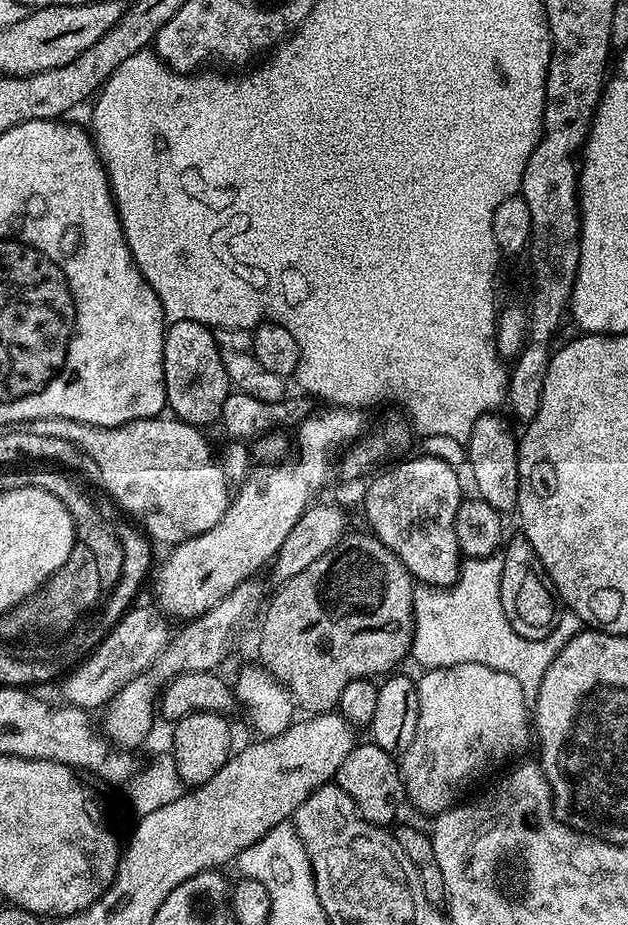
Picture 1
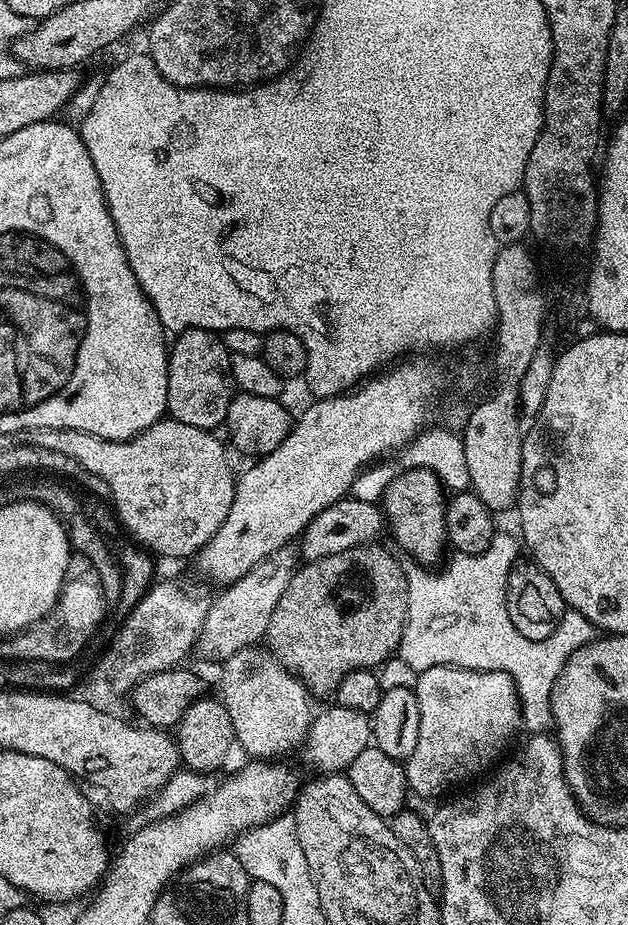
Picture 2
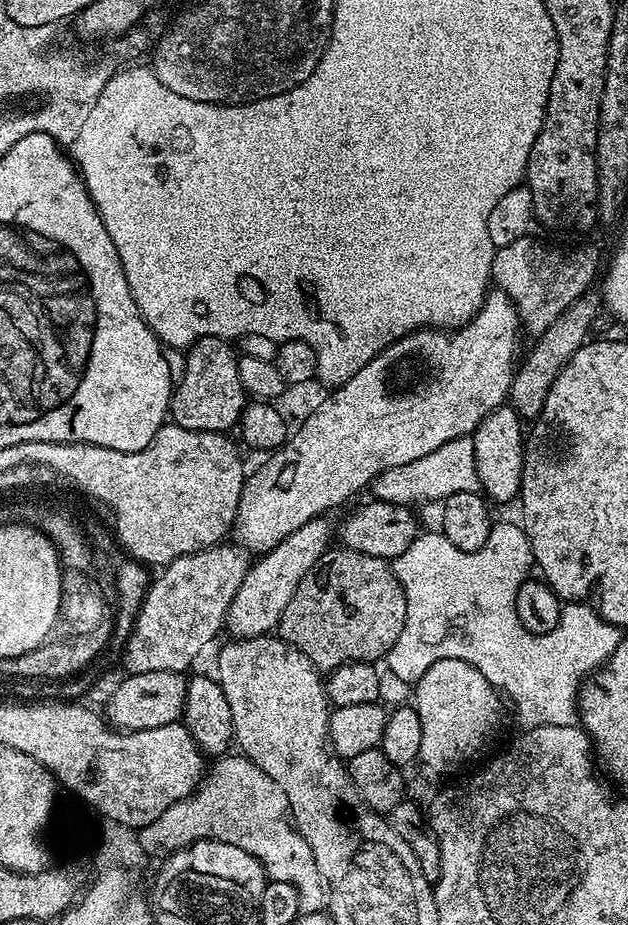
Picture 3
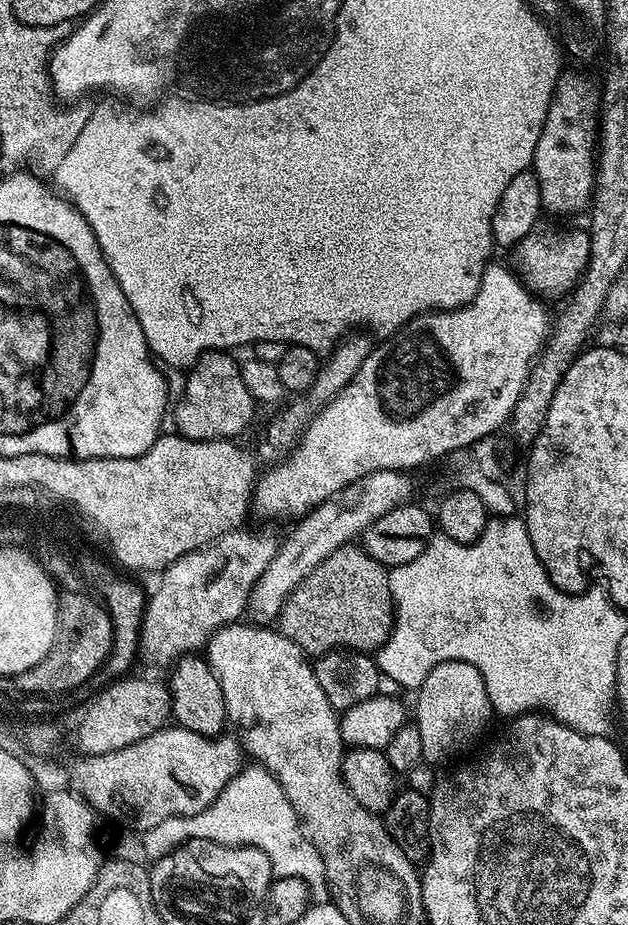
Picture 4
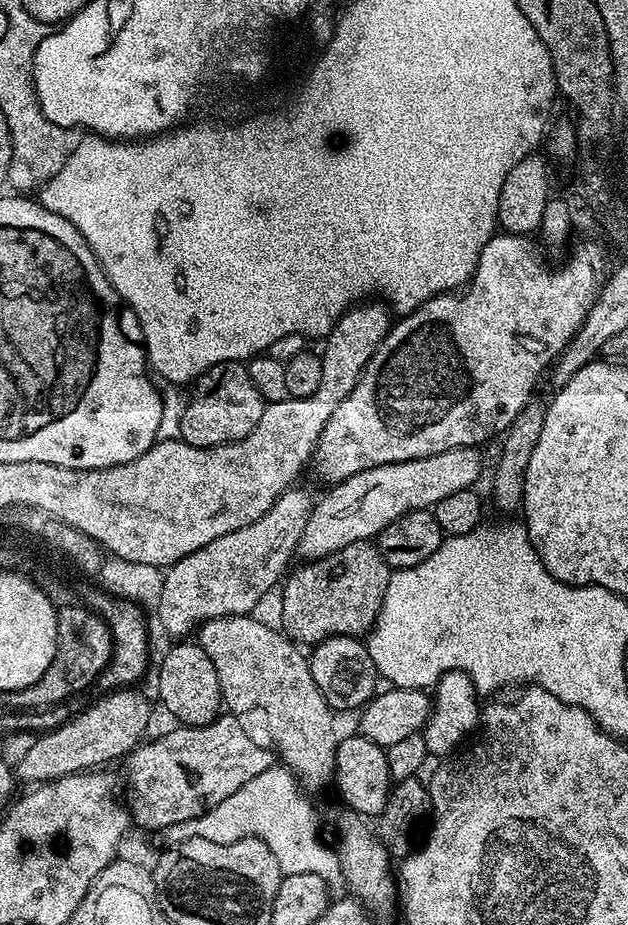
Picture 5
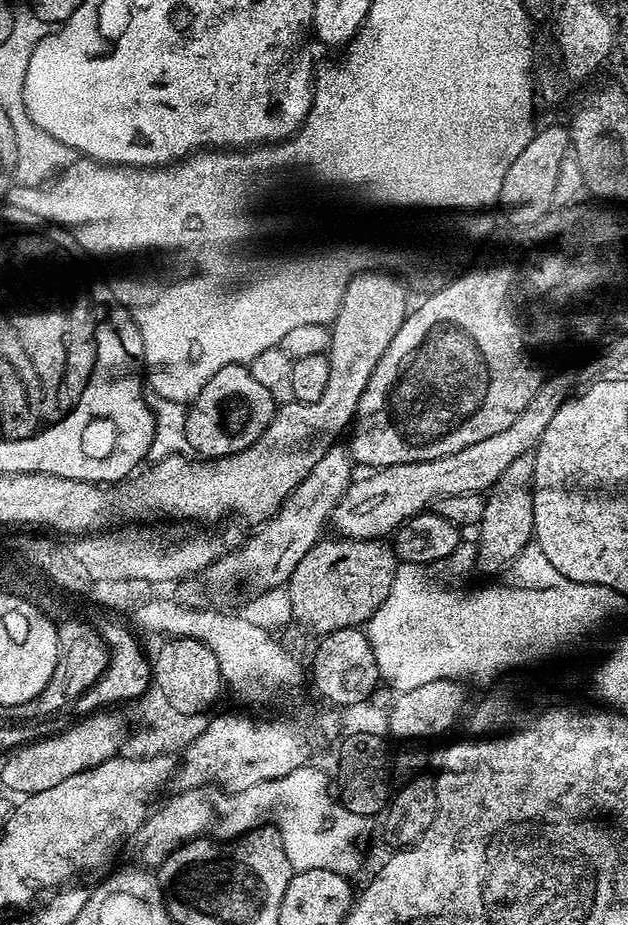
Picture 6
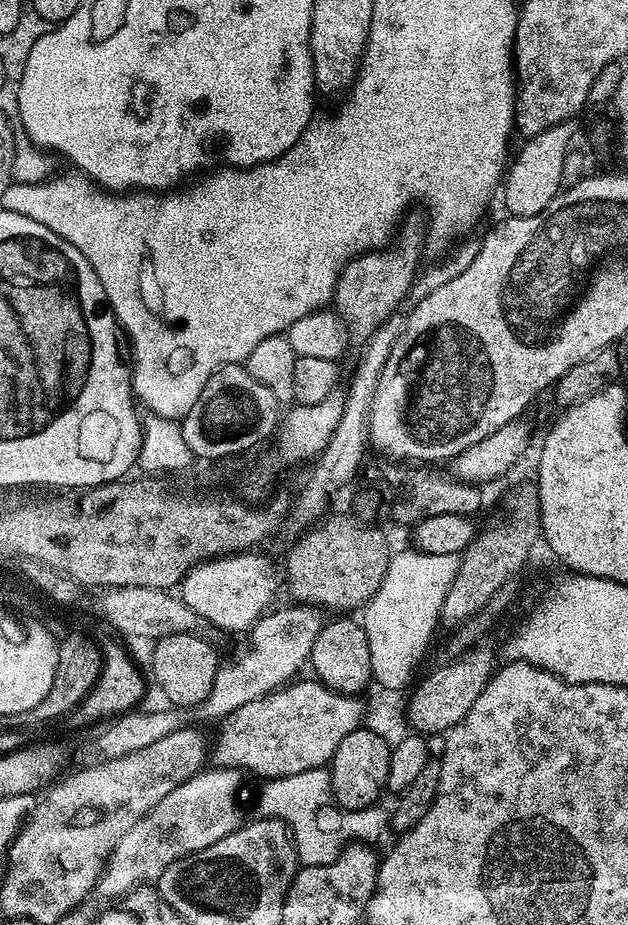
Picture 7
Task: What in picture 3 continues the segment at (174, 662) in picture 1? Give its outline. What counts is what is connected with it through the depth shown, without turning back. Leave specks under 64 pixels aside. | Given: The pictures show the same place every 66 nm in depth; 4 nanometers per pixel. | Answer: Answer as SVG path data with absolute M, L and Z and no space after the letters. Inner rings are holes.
M317 518L306 522L306 526L298 526L294 534L282 538L278 546L263 553L257 559L260 561L249 567L246 578L242 578L242 586L238 586L238 592L234 594L234 602L230 602L228 607L226 632L229 632L229 637L267 636L279 625L286 602L290 602L290 598L294 598L294 590L298 590L298 582L302 582L308 571L329 551L328 539L331 536L333 539L334 528L326 521Z

